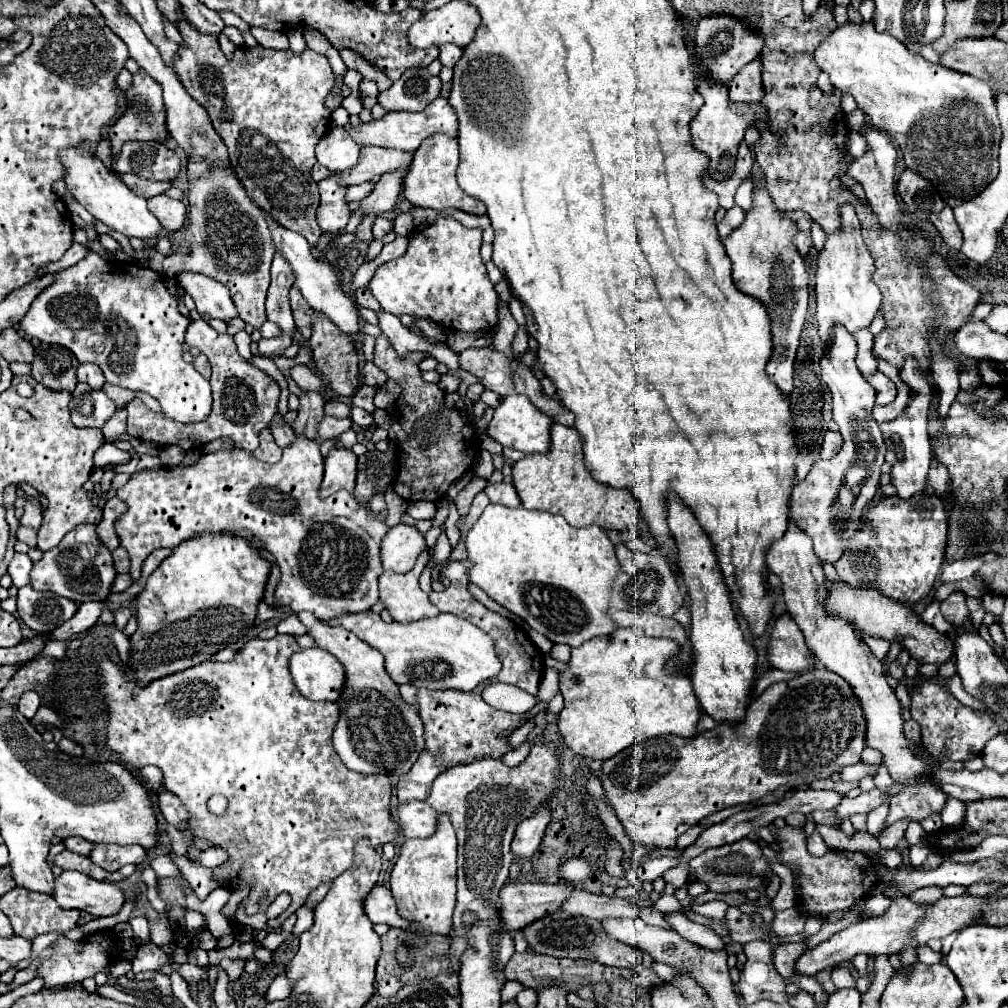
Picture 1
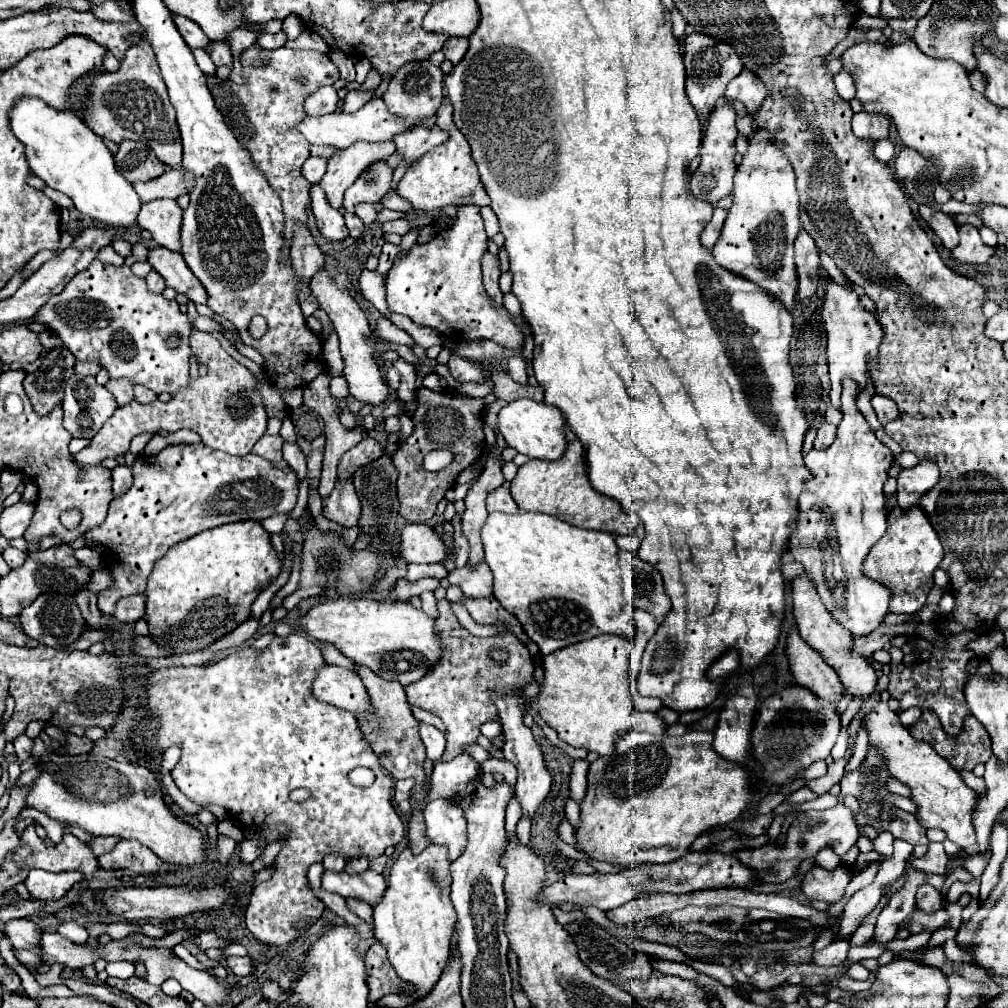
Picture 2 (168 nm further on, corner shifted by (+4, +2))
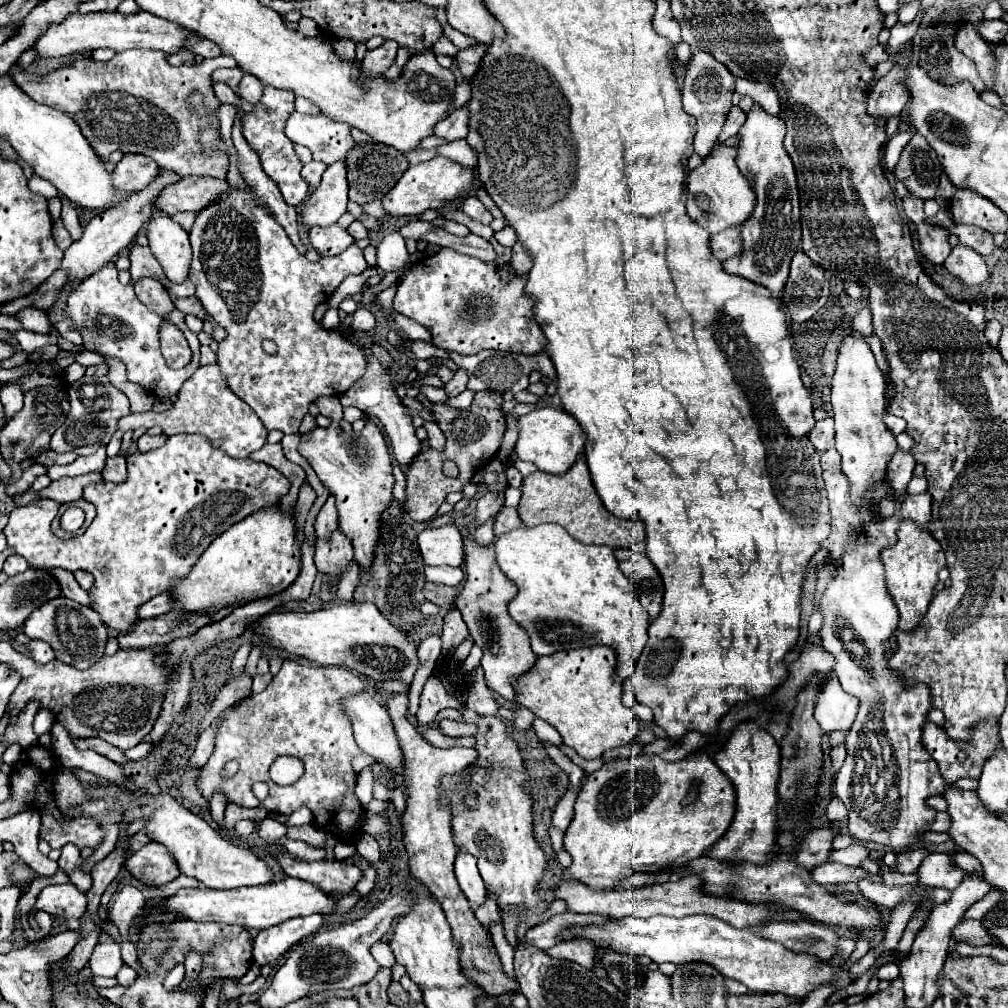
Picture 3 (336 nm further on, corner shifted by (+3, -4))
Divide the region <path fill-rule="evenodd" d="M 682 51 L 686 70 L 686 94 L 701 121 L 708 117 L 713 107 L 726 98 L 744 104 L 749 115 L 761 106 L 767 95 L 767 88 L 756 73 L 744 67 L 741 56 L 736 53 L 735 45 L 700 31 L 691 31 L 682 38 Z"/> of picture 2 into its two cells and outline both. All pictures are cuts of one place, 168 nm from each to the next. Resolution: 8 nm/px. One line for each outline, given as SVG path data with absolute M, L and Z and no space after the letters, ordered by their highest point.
M700 31L686 33L682 38L682 51L686 70L686 94L700 120L704 121L709 111L723 100L728 83L745 69L744 63L741 56L736 53L735 45Z
M742 69L739 76L733 78L724 91L723 100L737 100L746 106L749 115L761 106L764 97L767 95L767 88L756 73L751 69Z

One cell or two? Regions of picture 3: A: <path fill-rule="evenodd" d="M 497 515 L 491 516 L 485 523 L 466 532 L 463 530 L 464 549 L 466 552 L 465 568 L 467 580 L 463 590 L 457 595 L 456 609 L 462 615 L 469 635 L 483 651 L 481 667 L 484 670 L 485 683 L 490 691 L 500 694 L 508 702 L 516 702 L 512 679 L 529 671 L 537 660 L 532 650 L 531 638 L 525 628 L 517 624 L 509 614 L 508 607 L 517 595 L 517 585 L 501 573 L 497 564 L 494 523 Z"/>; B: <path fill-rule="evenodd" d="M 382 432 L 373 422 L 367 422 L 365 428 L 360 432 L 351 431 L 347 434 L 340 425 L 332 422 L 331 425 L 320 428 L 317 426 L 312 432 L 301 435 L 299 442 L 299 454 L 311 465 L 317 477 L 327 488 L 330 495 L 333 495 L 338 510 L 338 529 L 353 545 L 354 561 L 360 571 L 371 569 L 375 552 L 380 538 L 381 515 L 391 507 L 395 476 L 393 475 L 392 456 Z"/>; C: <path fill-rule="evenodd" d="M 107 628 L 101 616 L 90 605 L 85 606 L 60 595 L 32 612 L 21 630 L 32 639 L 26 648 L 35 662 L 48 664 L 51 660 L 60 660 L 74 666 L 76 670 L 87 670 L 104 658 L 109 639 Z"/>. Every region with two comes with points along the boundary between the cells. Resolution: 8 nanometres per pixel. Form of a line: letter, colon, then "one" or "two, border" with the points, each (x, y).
A: two, border (473, 529), (473, 537), (479, 543), (482, 545), (493, 543)
B: one
C: two, border (32, 639), (39, 639), (47, 643), (55, 652), (56, 659)

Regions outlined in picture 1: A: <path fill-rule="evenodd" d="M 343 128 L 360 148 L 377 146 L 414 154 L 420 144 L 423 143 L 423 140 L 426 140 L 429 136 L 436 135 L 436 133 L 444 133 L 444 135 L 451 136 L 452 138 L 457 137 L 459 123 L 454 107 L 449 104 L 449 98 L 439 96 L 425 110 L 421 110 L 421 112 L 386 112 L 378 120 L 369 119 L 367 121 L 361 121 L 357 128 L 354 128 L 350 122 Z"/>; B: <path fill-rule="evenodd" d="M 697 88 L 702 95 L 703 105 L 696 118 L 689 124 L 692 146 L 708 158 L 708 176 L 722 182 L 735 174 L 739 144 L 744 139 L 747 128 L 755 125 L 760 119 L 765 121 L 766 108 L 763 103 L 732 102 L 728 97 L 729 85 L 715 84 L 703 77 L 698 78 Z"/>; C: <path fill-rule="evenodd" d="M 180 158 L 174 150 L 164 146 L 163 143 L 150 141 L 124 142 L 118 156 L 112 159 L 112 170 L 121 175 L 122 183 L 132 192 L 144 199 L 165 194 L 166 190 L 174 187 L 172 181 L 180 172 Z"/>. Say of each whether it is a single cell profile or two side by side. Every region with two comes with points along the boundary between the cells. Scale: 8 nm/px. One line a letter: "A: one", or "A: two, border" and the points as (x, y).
A: one
B: one
C: two, border (121, 175), (129, 172), (147, 179), (167, 179), (171, 181)

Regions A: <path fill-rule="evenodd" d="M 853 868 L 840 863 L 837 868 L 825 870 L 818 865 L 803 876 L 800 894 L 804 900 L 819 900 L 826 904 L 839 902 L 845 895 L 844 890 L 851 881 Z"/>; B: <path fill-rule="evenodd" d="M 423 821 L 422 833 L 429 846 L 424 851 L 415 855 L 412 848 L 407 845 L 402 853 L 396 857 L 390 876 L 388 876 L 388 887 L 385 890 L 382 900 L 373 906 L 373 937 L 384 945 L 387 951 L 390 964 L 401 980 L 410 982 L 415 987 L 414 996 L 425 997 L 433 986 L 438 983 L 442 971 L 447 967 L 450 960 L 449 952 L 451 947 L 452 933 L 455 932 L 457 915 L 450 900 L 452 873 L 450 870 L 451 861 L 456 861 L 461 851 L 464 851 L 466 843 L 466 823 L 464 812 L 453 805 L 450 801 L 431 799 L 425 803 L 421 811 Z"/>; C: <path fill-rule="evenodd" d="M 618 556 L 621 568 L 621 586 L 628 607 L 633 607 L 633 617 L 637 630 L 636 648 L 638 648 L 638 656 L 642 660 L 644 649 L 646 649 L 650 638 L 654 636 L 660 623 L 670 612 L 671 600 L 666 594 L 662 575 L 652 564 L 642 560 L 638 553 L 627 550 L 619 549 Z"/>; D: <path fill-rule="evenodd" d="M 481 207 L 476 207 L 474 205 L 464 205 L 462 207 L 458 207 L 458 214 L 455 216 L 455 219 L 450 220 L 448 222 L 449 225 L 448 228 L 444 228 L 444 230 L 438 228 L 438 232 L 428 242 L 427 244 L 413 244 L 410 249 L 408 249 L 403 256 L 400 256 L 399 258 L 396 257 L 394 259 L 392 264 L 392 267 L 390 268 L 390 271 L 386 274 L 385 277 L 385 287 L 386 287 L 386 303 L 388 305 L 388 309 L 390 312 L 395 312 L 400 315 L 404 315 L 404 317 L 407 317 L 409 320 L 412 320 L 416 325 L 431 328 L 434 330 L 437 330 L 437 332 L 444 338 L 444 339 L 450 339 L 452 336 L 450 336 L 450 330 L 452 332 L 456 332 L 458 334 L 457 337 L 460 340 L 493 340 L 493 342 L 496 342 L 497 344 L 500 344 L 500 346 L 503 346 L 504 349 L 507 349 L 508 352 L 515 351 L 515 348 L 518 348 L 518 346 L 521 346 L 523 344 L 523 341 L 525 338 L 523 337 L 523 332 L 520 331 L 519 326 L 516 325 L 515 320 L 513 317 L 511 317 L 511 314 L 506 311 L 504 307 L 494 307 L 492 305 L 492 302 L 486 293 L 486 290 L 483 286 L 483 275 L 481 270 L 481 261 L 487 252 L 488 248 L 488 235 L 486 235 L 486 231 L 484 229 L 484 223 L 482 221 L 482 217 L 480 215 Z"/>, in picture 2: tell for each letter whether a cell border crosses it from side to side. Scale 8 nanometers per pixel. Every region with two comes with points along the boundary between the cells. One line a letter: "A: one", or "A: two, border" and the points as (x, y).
A: one
B: two, border (429, 845), (444, 844), (448, 848), (448, 857), (451, 860)
C: two, border (633, 609), (645, 609), (661, 622)
D: one

